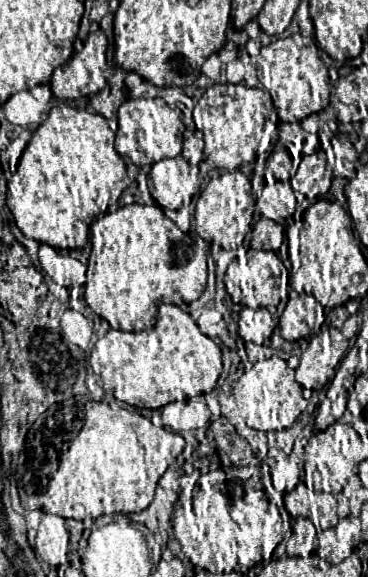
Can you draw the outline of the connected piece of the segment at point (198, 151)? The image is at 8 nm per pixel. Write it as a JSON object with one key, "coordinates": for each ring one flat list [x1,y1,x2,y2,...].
{"coordinates":[[197,130,191,136,183,138,183,158,189,164,197,164,203,156,203,134]]}

